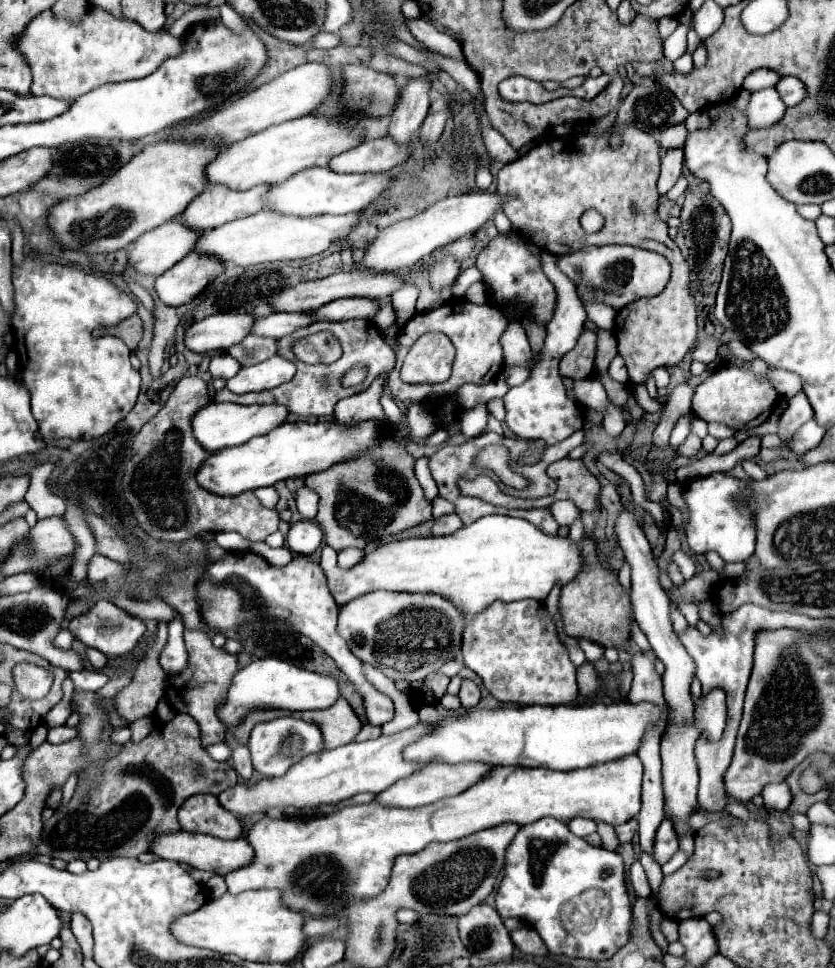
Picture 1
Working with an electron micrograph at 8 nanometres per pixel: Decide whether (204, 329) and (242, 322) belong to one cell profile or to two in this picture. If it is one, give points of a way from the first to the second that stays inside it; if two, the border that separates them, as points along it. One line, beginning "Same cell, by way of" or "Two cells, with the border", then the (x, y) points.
Same cell, by way of (223, 325)

